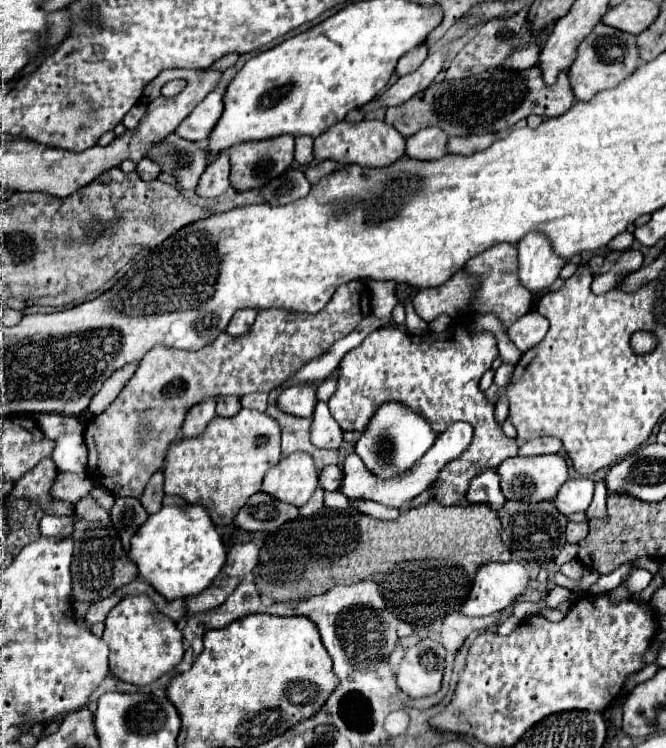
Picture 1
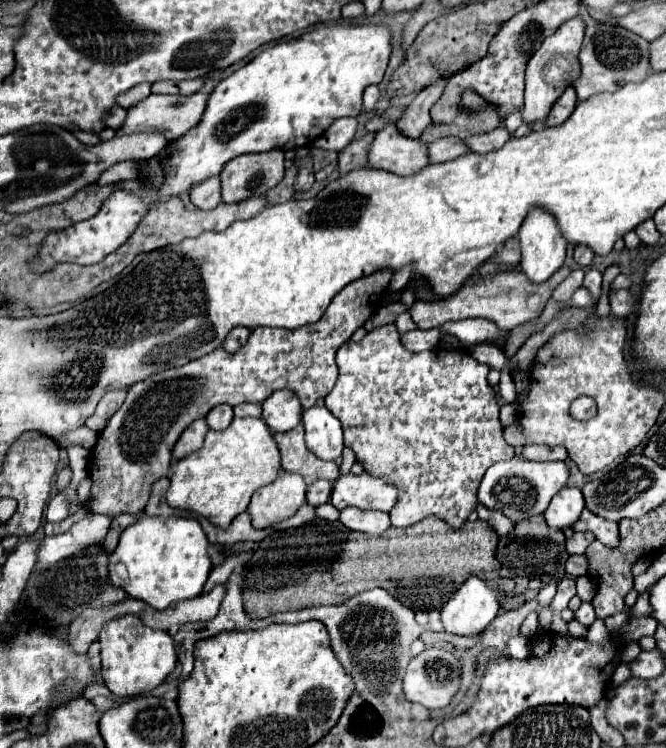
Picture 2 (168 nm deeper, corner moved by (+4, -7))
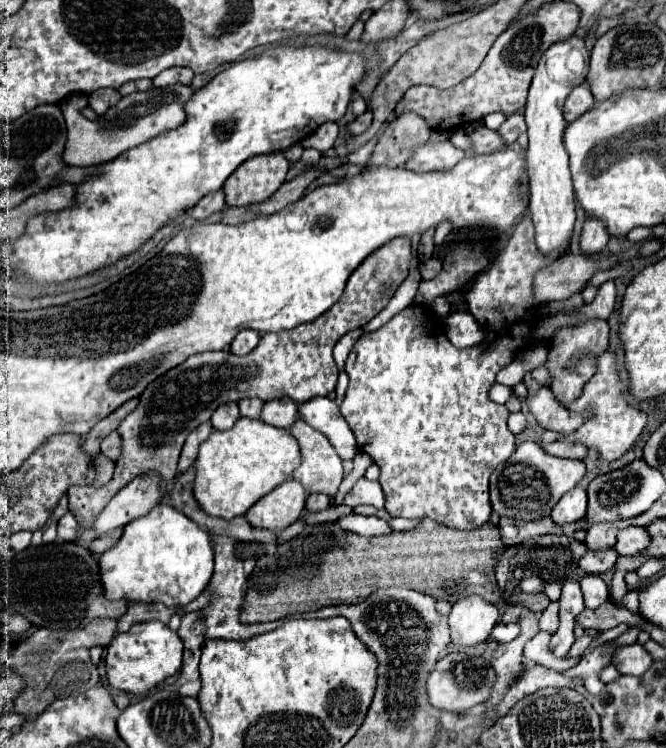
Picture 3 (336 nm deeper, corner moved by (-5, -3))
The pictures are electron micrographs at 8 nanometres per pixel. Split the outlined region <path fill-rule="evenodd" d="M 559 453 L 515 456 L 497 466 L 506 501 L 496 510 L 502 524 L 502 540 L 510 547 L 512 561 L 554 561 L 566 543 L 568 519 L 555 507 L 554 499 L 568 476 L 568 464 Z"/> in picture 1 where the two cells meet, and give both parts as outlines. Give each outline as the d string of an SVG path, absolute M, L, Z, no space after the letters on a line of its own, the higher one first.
M559 453L505 459L496 469L501 481L502 494L509 501L525 503L554 501L561 485L571 478L568 476L568 464L565 461Z
M506 500L496 512L502 524L502 540L510 547L512 561L554 561L566 543L568 519L558 512L554 501L525 503Z

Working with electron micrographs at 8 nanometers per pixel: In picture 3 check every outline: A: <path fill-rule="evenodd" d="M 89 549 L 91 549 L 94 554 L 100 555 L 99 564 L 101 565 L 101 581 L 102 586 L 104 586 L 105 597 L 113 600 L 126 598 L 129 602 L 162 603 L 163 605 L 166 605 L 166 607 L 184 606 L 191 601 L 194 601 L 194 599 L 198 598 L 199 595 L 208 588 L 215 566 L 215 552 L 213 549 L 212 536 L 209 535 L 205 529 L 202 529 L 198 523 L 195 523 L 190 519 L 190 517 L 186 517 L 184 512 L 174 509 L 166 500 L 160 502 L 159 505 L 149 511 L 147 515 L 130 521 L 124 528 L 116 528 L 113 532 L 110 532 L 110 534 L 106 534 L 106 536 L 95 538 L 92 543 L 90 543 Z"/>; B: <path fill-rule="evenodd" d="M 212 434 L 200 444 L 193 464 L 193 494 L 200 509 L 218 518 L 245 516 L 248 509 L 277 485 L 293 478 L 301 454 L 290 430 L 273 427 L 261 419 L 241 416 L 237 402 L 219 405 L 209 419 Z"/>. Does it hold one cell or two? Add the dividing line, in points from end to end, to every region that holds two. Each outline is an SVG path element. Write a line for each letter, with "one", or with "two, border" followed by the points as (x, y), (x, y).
A: two, border (123, 528), (119, 539), (99, 554)
B: two, border (241, 416), (229, 428), (213, 430)

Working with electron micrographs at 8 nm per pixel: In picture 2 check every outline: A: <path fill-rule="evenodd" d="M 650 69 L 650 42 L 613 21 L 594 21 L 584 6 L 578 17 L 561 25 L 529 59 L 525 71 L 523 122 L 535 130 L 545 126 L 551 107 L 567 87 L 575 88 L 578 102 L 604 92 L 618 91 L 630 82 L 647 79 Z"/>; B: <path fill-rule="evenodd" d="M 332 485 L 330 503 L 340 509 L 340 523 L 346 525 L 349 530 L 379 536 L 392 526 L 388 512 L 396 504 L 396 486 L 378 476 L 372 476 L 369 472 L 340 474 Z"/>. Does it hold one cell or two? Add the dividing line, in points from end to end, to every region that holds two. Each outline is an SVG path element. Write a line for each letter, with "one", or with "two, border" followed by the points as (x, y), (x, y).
A: two, border (578, 16), (584, 26), (584, 34), (577, 56), (580, 72), (571, 83), (572, 85)
B: two, border (340, 510), (346, 506), (355, 506), (363, 510), (376, 509), (387, 512)

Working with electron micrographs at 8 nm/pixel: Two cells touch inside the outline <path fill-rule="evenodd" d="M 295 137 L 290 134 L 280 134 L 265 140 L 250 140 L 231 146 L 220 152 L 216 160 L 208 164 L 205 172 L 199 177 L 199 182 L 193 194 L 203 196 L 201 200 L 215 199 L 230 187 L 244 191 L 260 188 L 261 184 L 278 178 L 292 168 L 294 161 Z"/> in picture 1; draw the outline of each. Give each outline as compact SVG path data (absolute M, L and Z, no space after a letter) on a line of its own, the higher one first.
M280 134L265 140L250 140L231 146L228 149L231 187L240 191L258 189L261 184L270 179L278 178L280 174L288 171L295 164L294 148L295 137L290 134Z
M228 150L220 152L216 160L208 164L205 172L199 177L199 182L193 194L203 196L201 200L215 199L231 187L230 156Z

